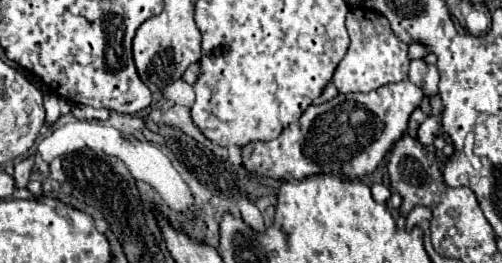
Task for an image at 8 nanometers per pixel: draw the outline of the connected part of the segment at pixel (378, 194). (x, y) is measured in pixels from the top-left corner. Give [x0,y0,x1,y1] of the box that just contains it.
[371,183,392,203]

